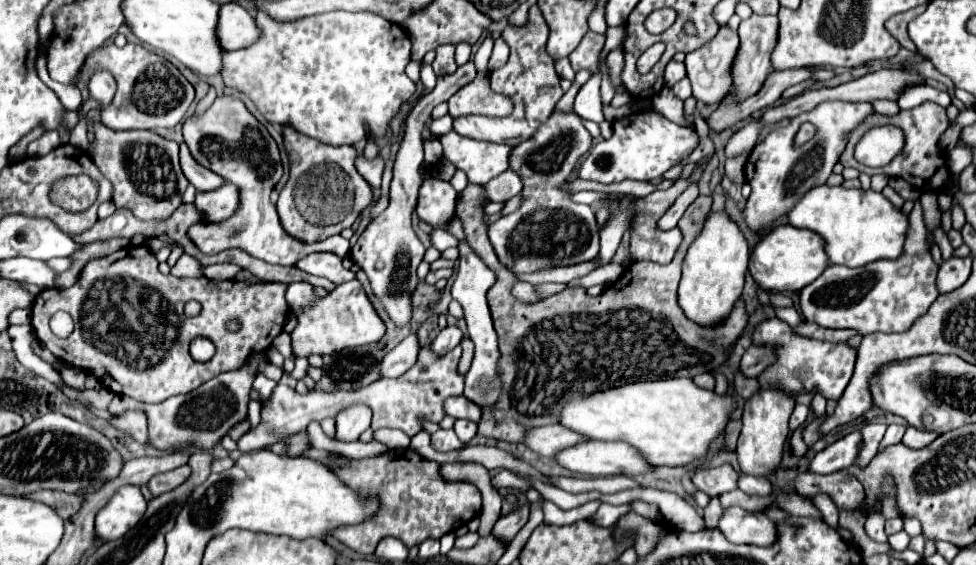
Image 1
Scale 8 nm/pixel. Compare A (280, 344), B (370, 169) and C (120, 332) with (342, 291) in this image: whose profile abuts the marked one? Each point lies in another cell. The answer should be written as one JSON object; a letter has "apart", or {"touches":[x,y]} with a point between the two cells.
{"A":{"touches":[291,346]},"B":"apart","C":{"touches":[285,298]}}

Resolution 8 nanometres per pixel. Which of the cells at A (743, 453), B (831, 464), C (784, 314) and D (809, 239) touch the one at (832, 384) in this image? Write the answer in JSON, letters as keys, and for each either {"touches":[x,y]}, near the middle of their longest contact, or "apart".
{"A":{"touches":[778,388]},"B":"apart","C":{"touches":[784,321]},"D":"apart"}

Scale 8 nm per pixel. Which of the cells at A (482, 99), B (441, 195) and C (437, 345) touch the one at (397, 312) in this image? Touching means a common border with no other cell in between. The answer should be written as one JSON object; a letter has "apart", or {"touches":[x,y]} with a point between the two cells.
{"A":{"touches":[462,87]},"B":{"touches":[418,195]},"C":"apart"}

